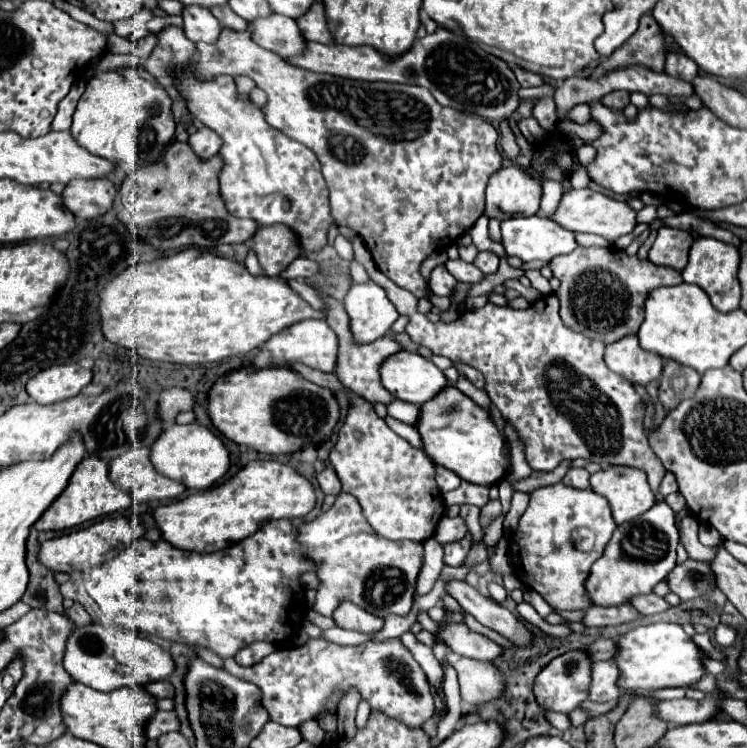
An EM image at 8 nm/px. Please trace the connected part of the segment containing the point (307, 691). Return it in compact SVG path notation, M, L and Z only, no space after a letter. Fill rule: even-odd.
M309 639L301 647L279 649L253 667L241 667L235 659L223 659L223 669L239 679L255 683L263 691L263 705L271 721L285 727L299 727L303 721L315 719L325 709L327 697L335 689L347 693L349 687L357 687L361 697L371 703L371 709L401 719L409 727L421 727L435 711L427 677L399 639L383 643L367 641L357 647Z

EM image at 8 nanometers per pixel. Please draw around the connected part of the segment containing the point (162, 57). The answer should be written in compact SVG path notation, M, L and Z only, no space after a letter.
M167 27L157 37L157 47L141 61L141 67L145 67L151 75L169 77L169 65L187 65L193 61L195 43L185 37L181 27Z

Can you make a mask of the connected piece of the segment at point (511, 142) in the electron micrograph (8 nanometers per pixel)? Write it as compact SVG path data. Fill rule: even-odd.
M501 121L501 139L499 139L499 145L501 145L501 153L505 153L505 157L509 159L515 159L519 155L519 147L515 143L515 135L509 127L507 121Z

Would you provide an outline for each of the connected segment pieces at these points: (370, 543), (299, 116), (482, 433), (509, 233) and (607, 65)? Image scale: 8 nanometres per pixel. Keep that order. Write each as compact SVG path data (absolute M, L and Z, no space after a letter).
M339 493L329 511L299 527L297 541L301 543L305 557L315 563L315 573L319 577L315 611L321 615L331 617L343 601L351 601L377 617L403 617L411 611L415 579L421 571L423 543L389 541L377 535L363 519L359 501L353 495Z
M221 29L221 35L217 39L217 43L197 43L197 75L203 79L211 79L217 75L247 75L251 77L257 87L261 87L267 93L269 103L263 107L265 119L269 125L273 125L275 129L283 131L287 137L303 143L305 147L309 147L321 167L323 167L323 177L327 181L329 193L331 193L331 211L333 217L337 221L337 225L347 225L351 229L355 229L367 251L371 253L377 269L387 275L393 283L397 283L399 287L411 291L417 299L429 297L429 287L421 275L421 263L437 249L447 249L449 245L455 245L459 241L461 235L465 235L473 223L483 215L485 211L485 187L487 181L491 177L491 173L501 169L501 155L497 151L497 131L491 123L487 123L485 119L481 119L479 115L469 115L469 113L461 113L457 109L451 107L441 107L429 89L425 87L417 87L417 85L399 85L399 83L365 83L365 81L351 81L351 79L341 79L341 77L333 77L333 75L323 75L323 73L313 73L301 67L293 67L289 63L285 63L281 57L277 57L277 53L271 53L263 47L259 47L257 43L251 41L249 31L233 31L233 29Z
M445 387L435 399L421 407L421 421L417 429L423 435L425 451L431 461L455 471L463 481L491 487L511 473L507 443L499 433L495 419L487 413L487 409L479 407L457 387Z
M511 217L505 219L501 223L501 233L503 233L503 245L507 255L515 255L521 261L551 261L557 255L565 255L571 253L577 247L575 235L563 227L559 227L557 223L553 223L551 219L543 219L543 217Z
M651 13L641 17L639 29L635 35L629 37L629 41L617 49L597 71L593 77L599 77L607 71L613 71L617 67L625 67L631 63L641 63L647 67L653 67L653 71L661 71L665 65L665 45L663 45L663 31L653 19Z

